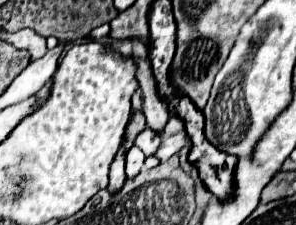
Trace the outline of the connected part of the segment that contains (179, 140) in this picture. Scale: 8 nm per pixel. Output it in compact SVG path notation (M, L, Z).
M177 133L177 135L171 135L171 137L163 137L161 141L161 147L157 149L157 159L159 161L167 161L171 155L175 155L183 145L189 145L189 139L185 133Z

